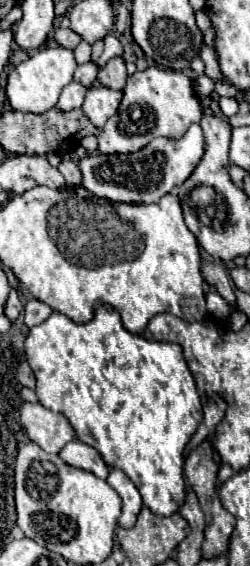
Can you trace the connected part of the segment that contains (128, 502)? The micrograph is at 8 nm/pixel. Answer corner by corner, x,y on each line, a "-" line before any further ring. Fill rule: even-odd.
120,469
110,471
108,483
122,497
122,515
118,519
118,525
124,529
132,529
132,525
136,525
136,517
142,509
142,497
140,497
136,485

